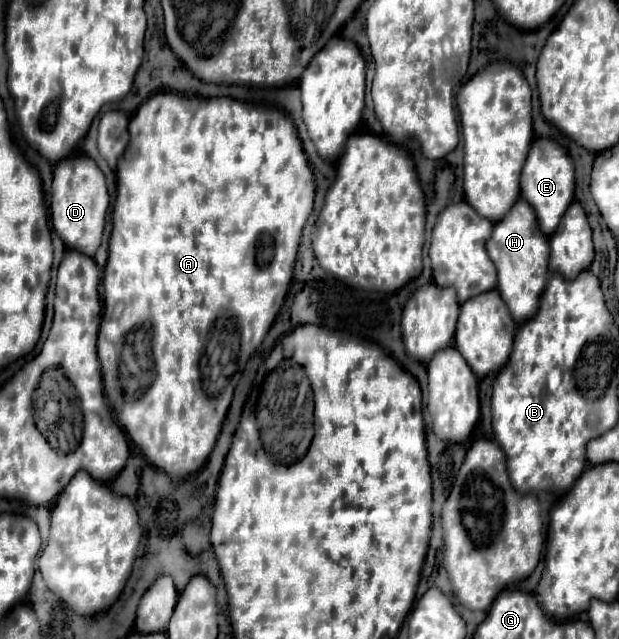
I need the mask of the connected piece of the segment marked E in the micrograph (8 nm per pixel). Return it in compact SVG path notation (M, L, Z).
M536 139L526 159L526 167L522 169L520 187L522 187L520 197L526 203L530 203L530 207L534 207L542 233L550 237L574 199L574 165L570 155L552 139Z

